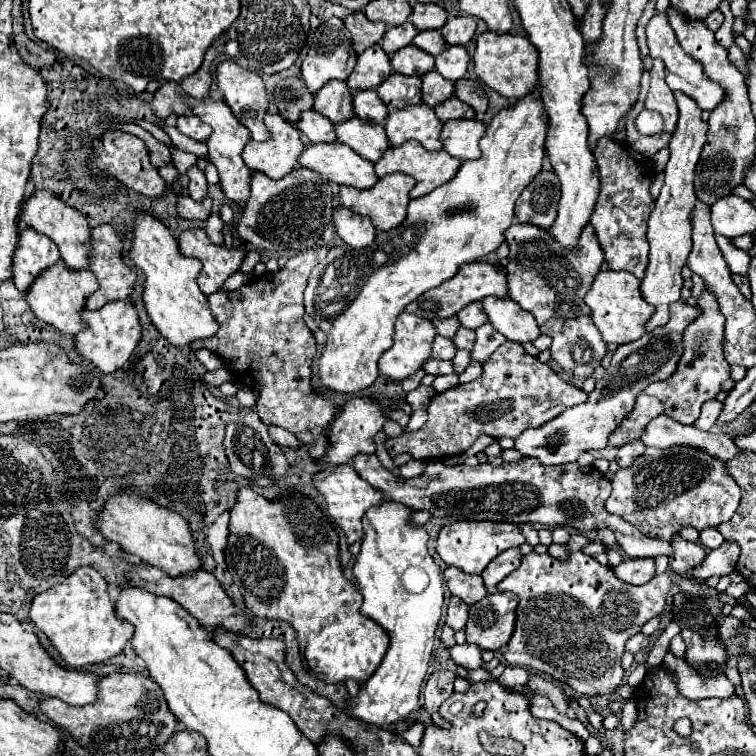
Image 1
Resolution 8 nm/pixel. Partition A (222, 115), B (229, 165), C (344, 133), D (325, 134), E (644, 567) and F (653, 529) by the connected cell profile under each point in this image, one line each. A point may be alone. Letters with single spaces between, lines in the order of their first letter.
A B
C
D
E
F

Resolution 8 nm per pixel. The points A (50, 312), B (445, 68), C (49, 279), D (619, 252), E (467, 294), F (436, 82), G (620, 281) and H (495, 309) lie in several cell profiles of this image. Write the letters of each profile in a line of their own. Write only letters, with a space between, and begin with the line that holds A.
A C
B
D
E
F
G
H

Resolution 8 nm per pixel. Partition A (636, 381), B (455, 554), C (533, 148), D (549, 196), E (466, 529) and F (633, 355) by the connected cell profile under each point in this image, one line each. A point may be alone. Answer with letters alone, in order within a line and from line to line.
A F
B E
C
D

